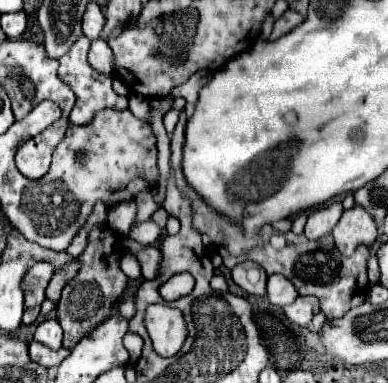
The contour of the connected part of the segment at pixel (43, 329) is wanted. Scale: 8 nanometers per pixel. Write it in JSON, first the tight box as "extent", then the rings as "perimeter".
{"extent":[34,320,62,350],"perimeter":[[[44,320],[42,324],[38,324],[38,328],[34,332],[34,340],[40,342],[40,344],[50,346],[52,350],[60,350],[62,348],[60,324],[56,320]]]}

